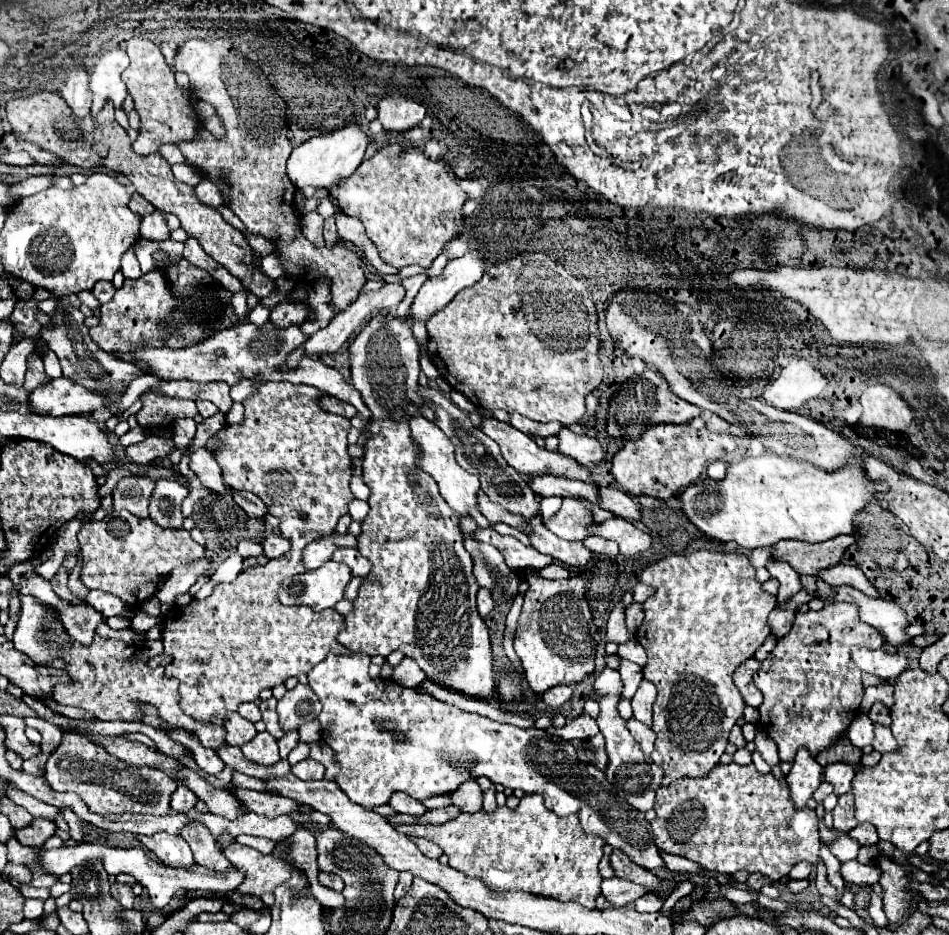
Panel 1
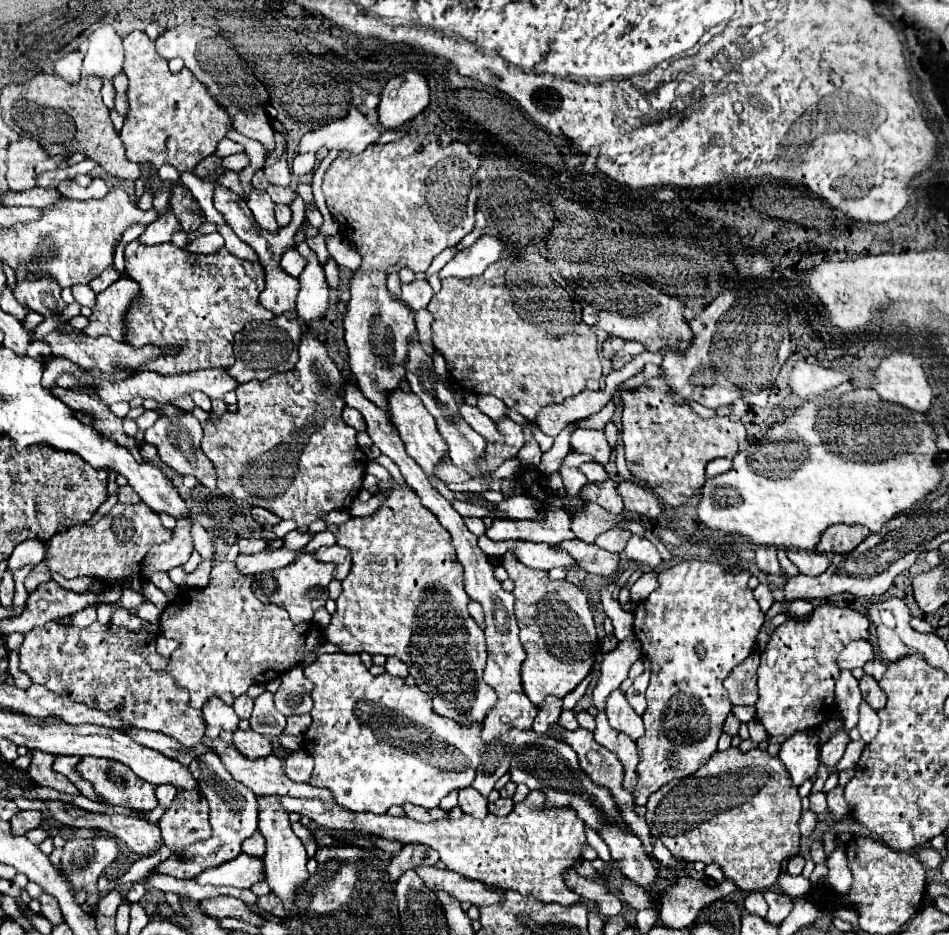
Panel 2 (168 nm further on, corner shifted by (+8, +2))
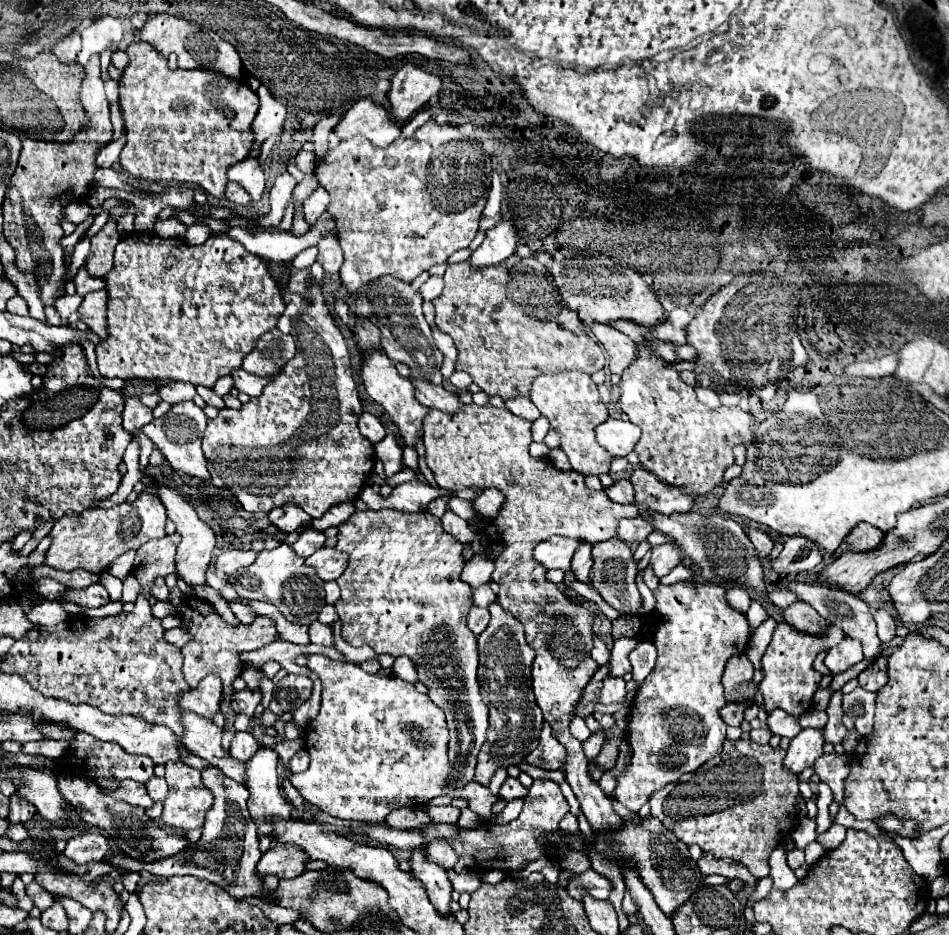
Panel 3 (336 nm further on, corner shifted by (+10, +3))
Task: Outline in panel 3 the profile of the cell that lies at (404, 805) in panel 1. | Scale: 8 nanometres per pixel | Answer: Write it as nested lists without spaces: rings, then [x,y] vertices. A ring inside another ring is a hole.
[[[428,806],[426,814],[432,818],[432,822],[446,822],[446,824],[454,824],[460,816],[460,810],[454,806]]]

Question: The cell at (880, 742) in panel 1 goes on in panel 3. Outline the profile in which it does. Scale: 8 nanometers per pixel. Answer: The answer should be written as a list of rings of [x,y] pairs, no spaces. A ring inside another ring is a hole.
[[[856,688],[850,694],[844,694],[842,708],[844,714],[848,714],[854,720],[854,726],[860,736],[868,736],[874,726],[874,700],[876,694],[868,692],[864,688]]]

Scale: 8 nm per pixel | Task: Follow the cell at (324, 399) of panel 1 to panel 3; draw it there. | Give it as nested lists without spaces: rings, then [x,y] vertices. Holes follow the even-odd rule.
[[[364,412],[364,416],[358,418],[358,428],[360,428],[362,436],[368,438],[372,444],[376,444],[378,440],[382,440],[382,438],[386,436],[386,432],[384,432],[380,420],[378,420],[376,416],[368,414],[368,412]]]

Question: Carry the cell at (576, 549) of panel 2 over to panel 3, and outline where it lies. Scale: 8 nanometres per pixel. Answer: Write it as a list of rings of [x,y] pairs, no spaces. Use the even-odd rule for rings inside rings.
[[[610,538],[606,542],[596,542],[592,546],[592,570],[590,570],[590,582],[600,592],[600,596],[614,606],[616,610],[624,614],[636,614],[640,608],[640,592],[636,588],[636,564],[632,560],[632,550],[628,544],[624,544],[620,538]]]

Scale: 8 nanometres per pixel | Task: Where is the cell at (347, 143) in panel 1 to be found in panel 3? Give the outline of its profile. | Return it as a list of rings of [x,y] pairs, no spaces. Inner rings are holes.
[[[370,98],[358,100],[332,130],[340,140],[364,136],[374,146],[386,148],[400,136],[400,124],[388,116],[384,106],[374,104]]]

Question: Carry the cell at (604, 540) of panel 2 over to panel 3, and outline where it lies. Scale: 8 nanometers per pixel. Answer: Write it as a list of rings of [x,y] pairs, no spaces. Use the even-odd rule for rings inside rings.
[[[640,516],[638,518],[632,518],[632,520],[620,520],[618,524],[618,538],[624,540],[626,544],[640,544],[646,540],[646,536],[652,532],[652,524],[648,524],[646,520],[642,520]]]

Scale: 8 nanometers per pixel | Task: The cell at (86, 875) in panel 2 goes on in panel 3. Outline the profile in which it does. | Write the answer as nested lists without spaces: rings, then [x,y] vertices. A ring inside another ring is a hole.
[[[96,832],[74,836],[66,842],[64,854],[74,862],[102,862],[110,852],[110,840]]]

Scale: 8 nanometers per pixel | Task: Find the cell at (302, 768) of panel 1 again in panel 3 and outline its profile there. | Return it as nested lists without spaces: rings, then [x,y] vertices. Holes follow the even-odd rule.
[[[304,748],[300,752],[296,752],[292,758],[290,758],[290,772],[296,774],[296,772],[304,772],[308,768],[308,752],[304,752]]]

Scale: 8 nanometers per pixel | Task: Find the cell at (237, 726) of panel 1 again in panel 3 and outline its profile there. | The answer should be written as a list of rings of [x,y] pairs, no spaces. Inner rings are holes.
[[[206,676],[198,688],[186,692],[186,696],[182,698],[182,708],[190,710],[202,718],[214,720],[216,712],[218,712],[218,702],[220,702],[220,694],[222,694],[222,686],[220,686],[220,678],[218,676]]]

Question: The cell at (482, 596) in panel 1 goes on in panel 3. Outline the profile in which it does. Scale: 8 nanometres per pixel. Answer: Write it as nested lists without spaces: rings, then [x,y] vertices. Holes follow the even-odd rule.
[[[478,606],[470,608],[470,612],[468,612],[468,626],[470,626],[470,630],[476,636],[488,626],[488,620],[490,620],[490,614],[488,614],[486,608],[478,608]]]

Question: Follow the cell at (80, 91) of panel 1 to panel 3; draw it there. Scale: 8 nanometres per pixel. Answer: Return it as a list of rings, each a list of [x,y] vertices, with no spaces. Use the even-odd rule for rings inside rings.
[[[74,34],[74,36],[62,38],[60,42],[56,42],[56,44],[52,46],[52,52],[56,54],[56,58],[58,58],[62,64],[66,64],[66,62],[76,62],[76,56],[78,56],[80,48],[82,48],[82,40],[80,40],[78,34]]]

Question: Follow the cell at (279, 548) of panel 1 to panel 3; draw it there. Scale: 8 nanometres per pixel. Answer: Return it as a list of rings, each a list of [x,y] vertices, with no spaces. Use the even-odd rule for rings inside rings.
[[[308,528],[298,536],[298,540],[292,544],[292,548],[298,556],[308,558],[308,556],[312,556],[312,552],[316,552],[320,546],[324,546],[324,540],[326,540],[324,532]]]

